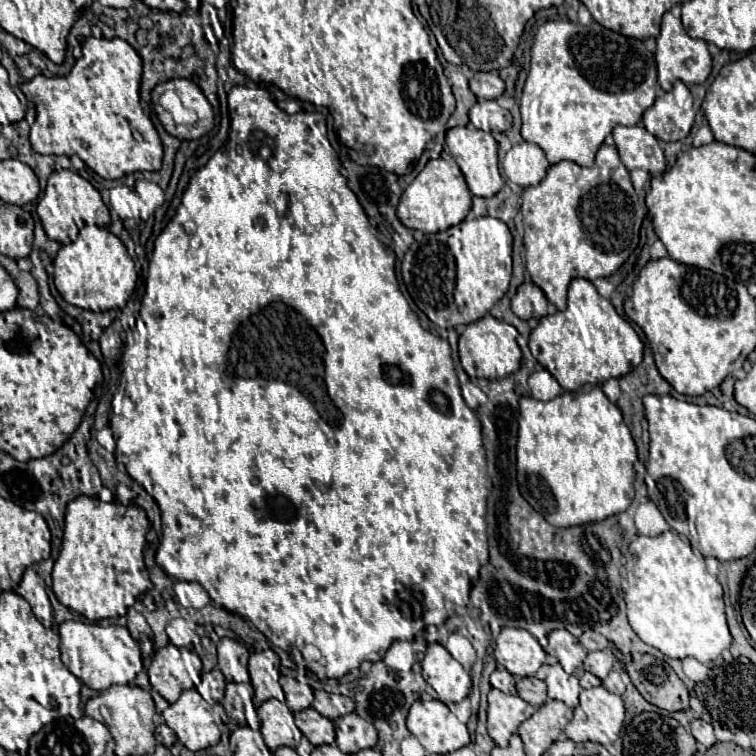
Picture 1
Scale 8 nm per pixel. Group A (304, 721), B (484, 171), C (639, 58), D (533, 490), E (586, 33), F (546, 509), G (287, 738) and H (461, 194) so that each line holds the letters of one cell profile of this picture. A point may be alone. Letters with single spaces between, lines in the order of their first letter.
A
B
C E
D F
G
H

